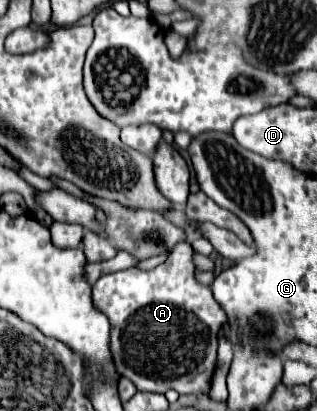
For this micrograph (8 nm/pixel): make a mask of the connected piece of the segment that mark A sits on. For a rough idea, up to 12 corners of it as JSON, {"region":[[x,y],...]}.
{"region":[[189,241],[93,285],[119,375],[211,389],[223,309]]}

